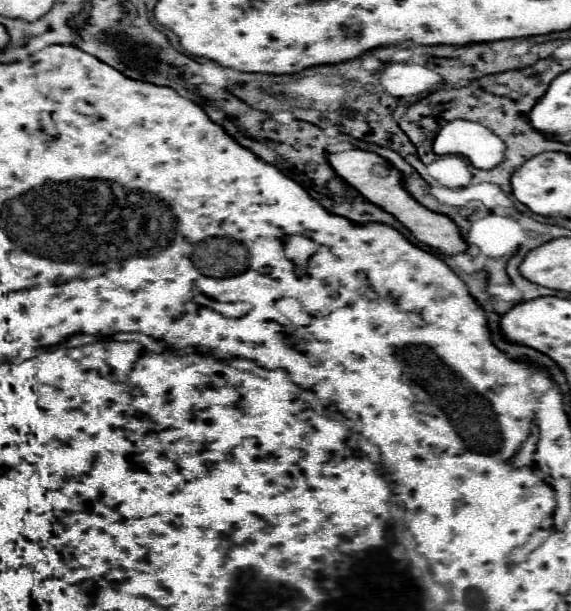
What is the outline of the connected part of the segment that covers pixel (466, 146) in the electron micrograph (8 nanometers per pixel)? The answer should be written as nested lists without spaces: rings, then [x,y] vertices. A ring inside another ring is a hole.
[[[449,121],[441,127],[433,151],[461,155],[477,169],[493,169],[503,159],[503,141],[487,127],[473,121]]]

